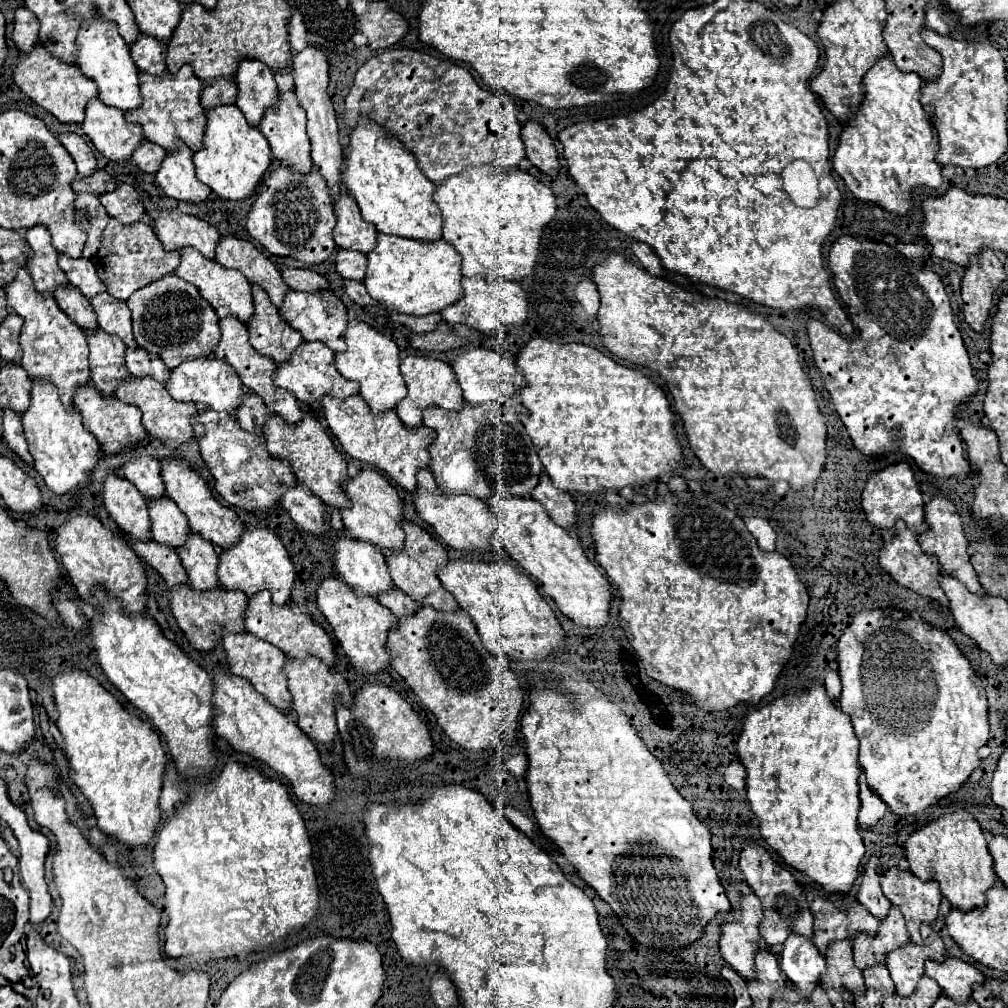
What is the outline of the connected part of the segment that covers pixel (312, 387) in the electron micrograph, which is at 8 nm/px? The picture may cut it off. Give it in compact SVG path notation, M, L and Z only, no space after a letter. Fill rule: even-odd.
M312 341L312 343L302 343L290 357L288 363L278 365L276 369L276 377L274 377L278 387L284 387L288 393L292 393L298 401L310 405L312 401L320 401L324 395L332 395L336 399L348 399L350 395L356 395L360 391L360 385L356 381L348 381L344 379L336 367L334 367L334 353L324 347L324 343L320 341Z

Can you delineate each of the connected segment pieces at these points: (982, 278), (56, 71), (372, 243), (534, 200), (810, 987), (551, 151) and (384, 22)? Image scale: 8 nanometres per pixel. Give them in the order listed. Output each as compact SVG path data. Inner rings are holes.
M982 251L970 261L962 279L962 301L966 323L982 333L994 309L994 291L1006 279L1004 265L994 251Z
M38 43L30 53L22 53L18 65L14 67L14 83L40 107L52 113L60 123L82 123L86 103L98 97L98 87L92 79L84 77L76 65L68 65L60 59L54 59L42 43Z
M342 195L334 205L334 213L336 213L336 227L334 227L336 247L362 251L364 255L368 255L376 247L378 231L362 219L356 201L350 195Z
M492 165L468 167L460 175L448 177L442 185L436 187L434 201L442 211L444 241L448 241L462 257L462 277L482 275L488 281L520 281L528 277L538 263L542 231L556 215L556 199L546 185L520 169L510 169L504 177L498 177Z
M794 933L784 943L780 967L786 977L798 987L800 997L804 999L810 999L812 991L820 987L820 977L826 973L826 961L814 943Z
M528 121L522 127L522 141L526 143L526 157L530 163L542 173L556 177L560 171L558 153L546 129L536 121Z
M384 1L370 3L370 11L364 15L360 25L360 31L368 37L368 45L376 51L396 45L408 33L408 29L408 21L394 13Z

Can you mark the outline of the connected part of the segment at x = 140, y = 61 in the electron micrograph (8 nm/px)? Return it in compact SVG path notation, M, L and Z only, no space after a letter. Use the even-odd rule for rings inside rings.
M140 35L136 45L130 47L130 55L142 73L158 77L166 71L166 45L154 37Z

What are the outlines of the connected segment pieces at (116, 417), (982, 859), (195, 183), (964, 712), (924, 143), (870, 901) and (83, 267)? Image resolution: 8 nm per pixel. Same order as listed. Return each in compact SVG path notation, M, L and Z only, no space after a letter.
M88 385L80 387L76 391L74 407L80 411L84 427L98 439L98 443L100 443L100 447L102 447L104 453L110 453L110 455L128 453L128 451L132 451L146 437L146 429L142 425L142 413L140 413L138 407L124 405L116 397L104 399L100 395L100 391L96 387L92 387L92 385L90 387Z
M954 811L912 833L906 841L910 871L924 881L938 881L942 895L954 909L970 911L986 903L986 891L996 883L992 855L976 819L966 811Z
M180 143L178 151L168 153L156 173L156 183L162 187L166 197L188 203L202 203L210 197L210 187L200 183L194 173L192 151Z
M866 609L860 611L854 621L844 629L844 635L838 643L838 667L840 667L840 679L842 679L842 697L840 697L840 709L850 715L854 733L860 741L860 751L858 751L858 765L862 767L864 775L866 775L866 783L868 787L892 809L892 813L900 815L900 817L908 817L908 815L916 815L922 809L936 805L940 799L944 799L946 795L958 791L968 775L978 769L980 759L978 759L978 749L982 745L986 745L988 741L988 701L986 701L986 691L980 685L980 679L976 677L974 669L970 667L968 659L960 653L960 649L956 647L956 643L952 641L950 635L942 633L940 629L926 625L922 619L910 617L906 615L900 621L888 619L884 617L882 609Z
M884 57L866 73L864 87L866 97L840 135L834 171L858 201L894 215L910 215L914 189L938 189L944 181L942 167L934 161L938 139L934 139L934 127L920 105L922 79L916 73L900 71L890 57Z
M872 855L868 865L866 865L866 873L862 875L862 885L860 885L860 893L858 893L858 901L878 919L886 919L892 903L884 897L882 889L880 889L880 877L876 871L876 863L878 863L878 855Z
M60 255L58 265L66 273L70 285L78 287L80 293L86 299L92 299L92 295L98 295L98 293L106 291L104 283L98 279L96 269L94 269L94 265L90 261L82 259L82 257L80 259L70 259L66 255Z

